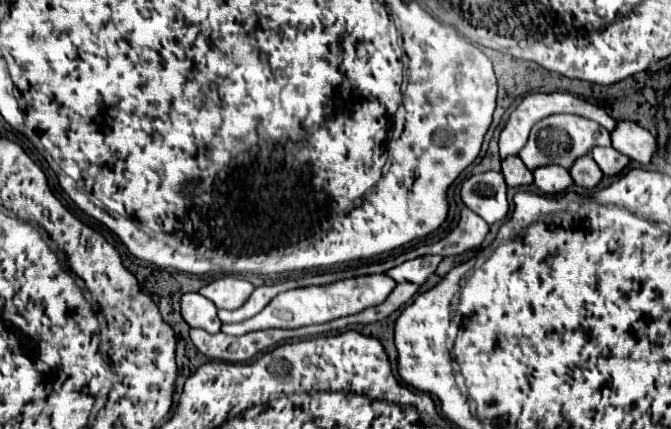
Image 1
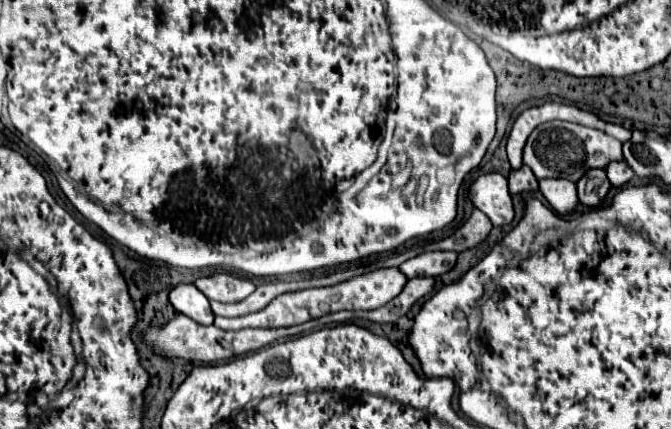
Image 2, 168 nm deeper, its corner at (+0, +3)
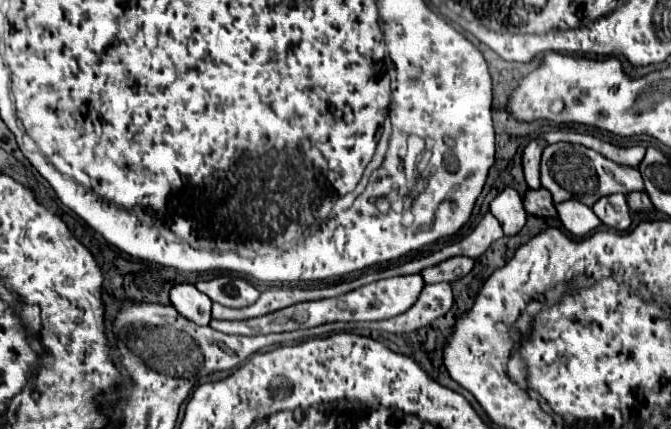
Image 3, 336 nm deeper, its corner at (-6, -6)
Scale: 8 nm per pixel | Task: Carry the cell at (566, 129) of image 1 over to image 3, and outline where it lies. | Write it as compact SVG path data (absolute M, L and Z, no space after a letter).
M556 142L544 148L542 162L540 162L540 182L546 190L550 190L556 202L576 198L586 206L592 206L598 198L614 192L626 194L632 190L644 190L642 176L636 168L630 168L626 164L614 164L612 160L598 154L596 150L570 142Z

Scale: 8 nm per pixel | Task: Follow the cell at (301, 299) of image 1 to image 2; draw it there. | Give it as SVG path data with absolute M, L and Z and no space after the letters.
M396 267L376 269L376 271L370 271L370 273L358 275L354 279L342 281L338 285L332 285L332 287L304 289L304 291L296 291L296 293L282 293L268 307L264 307L256 313L250 313L246 317L234 317L234 319L216 317L214 325L220 327L220 329L228 329L228 331L230 329L244 329L244 327L290 327L290 325L300 325L300 323L306 323L310 319L318 319L326 313L336 313L336 311L342 311L342 309L372 311L372 309L378 309L378 307L386 305L396 295L400 295L406 281L408 281L406 275Z

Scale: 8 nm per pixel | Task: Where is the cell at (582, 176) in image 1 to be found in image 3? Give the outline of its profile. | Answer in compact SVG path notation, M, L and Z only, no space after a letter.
M612 194L612 196L602 196L594 206L594 214L602 220L604 226L624 232L630 226L630 210L626 204L626 198L622 194Z

